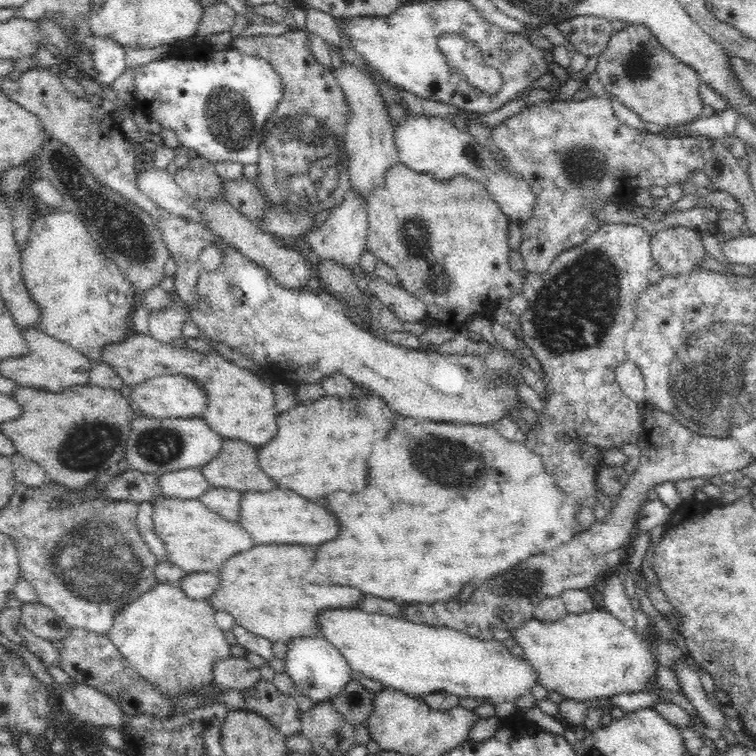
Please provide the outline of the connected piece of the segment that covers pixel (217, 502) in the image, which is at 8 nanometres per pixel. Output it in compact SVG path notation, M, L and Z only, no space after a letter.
M212 487L197 500L224 519L238 523L241 521L243 494L239 491Z

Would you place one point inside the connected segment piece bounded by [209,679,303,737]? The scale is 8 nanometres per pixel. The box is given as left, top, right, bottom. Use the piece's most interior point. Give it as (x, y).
(263, 698)

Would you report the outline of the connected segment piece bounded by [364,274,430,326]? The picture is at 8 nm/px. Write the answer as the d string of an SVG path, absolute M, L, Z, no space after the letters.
M366 274L364 278L370 292L403 324L426 326L426 320L430 318L426 303L411 295L402 285L390 285L375 274Z

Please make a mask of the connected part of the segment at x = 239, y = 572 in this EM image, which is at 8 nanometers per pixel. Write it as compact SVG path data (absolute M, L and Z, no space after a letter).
M256 545L236 556L229 558L222 565L217 575L219 576L218 588L206 599L216 611L221 610L232 615L236 625L245 627L260 638L270 639L274 642L287 643L298 637L321 636L319 619L322 613L336 609L358 609L364 594L360 590L352 590L346 586L318 586L302 582L302 574L312 566L316 550L307 545Z

